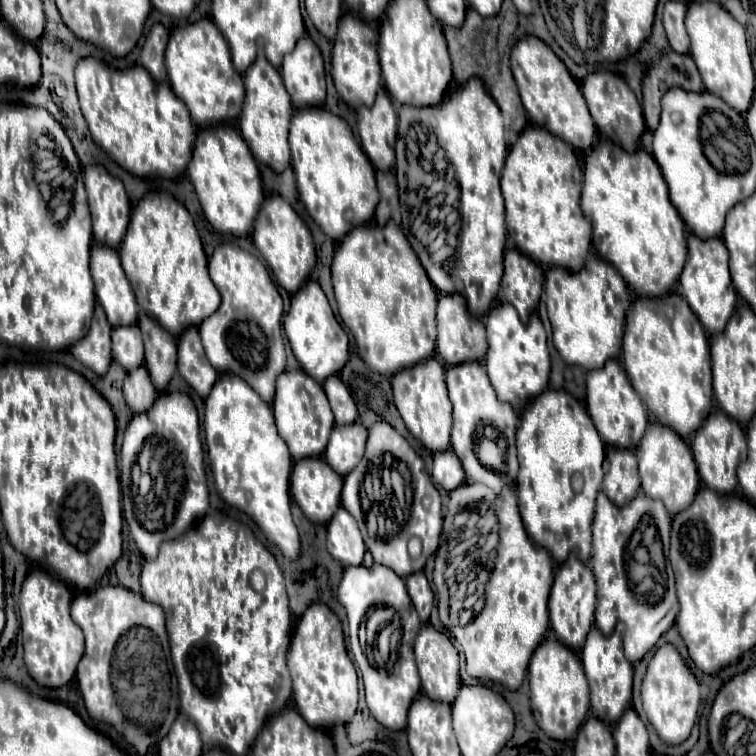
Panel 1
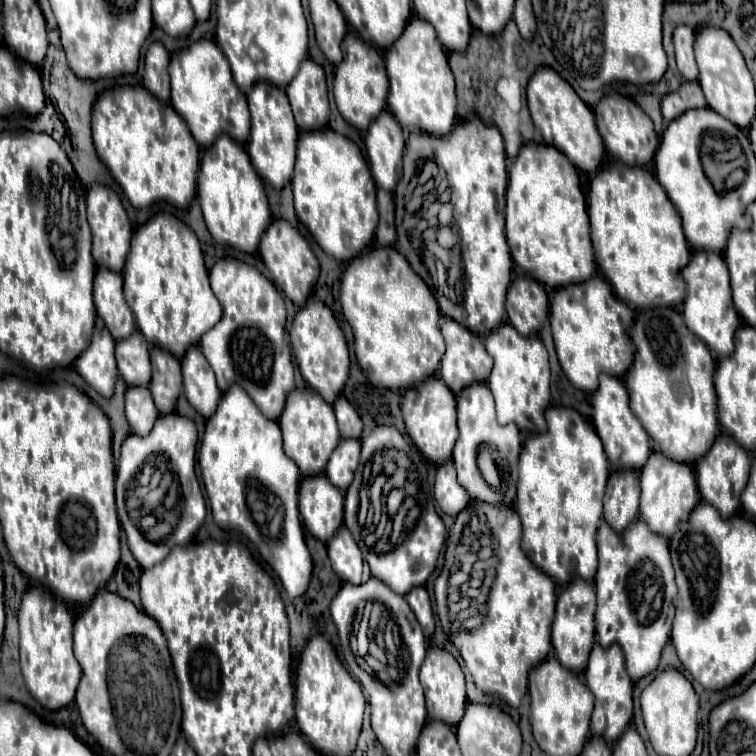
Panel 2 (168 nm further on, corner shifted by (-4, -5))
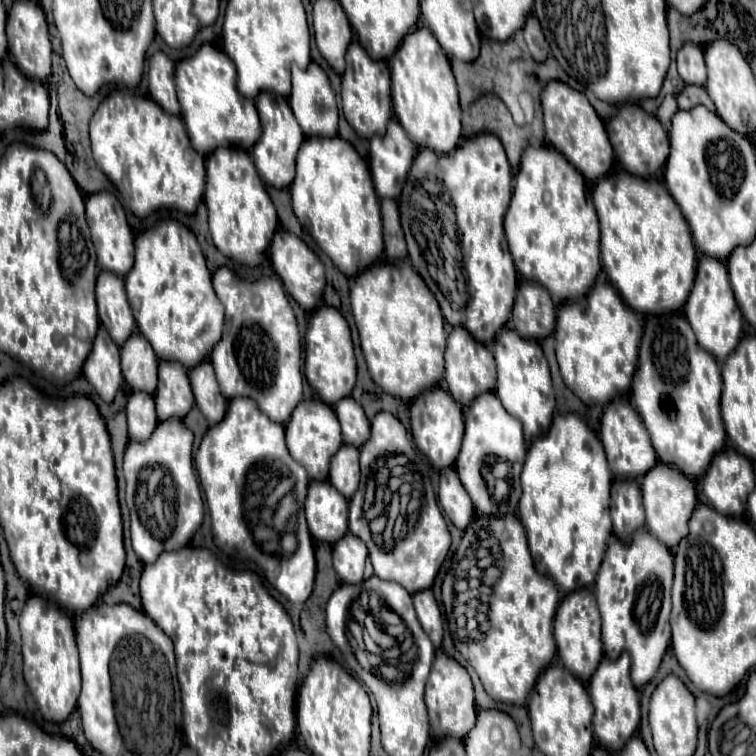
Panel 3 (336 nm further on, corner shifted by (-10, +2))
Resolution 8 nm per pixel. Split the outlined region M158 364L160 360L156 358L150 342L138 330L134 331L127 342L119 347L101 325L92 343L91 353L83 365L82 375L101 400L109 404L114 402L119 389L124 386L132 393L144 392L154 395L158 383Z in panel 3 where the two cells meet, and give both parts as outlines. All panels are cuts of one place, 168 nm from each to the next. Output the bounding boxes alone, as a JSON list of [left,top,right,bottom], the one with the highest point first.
[[82,325,125,404],[120,330,160,395]]

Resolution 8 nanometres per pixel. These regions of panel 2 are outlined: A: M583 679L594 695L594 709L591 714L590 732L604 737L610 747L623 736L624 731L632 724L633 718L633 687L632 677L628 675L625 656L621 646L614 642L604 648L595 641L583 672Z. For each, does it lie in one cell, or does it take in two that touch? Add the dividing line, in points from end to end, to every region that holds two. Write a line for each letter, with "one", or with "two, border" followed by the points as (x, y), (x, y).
A: one

